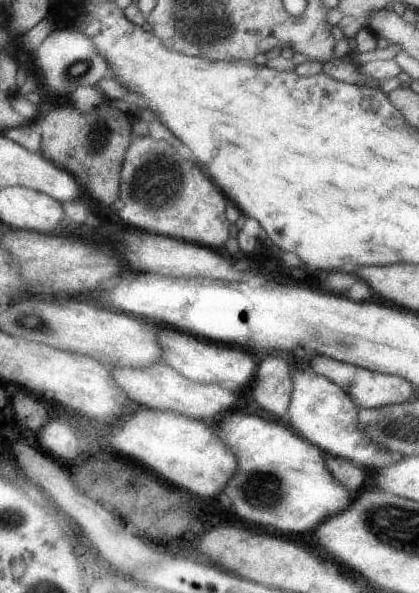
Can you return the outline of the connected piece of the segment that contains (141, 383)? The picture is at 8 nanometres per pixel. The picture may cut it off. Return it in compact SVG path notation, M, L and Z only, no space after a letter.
M164 361L151 364L149 368L125 368L119 365L117 368L110 367L110 369L117 384L128 393L130 400L135 400L144 407L175 412L181 416L195 418L195 420L204 421L217 414L223 414L223 412L231 410L237 400L237 396L233 392L229 392L231 386L196 382L183 376L181 372Z

